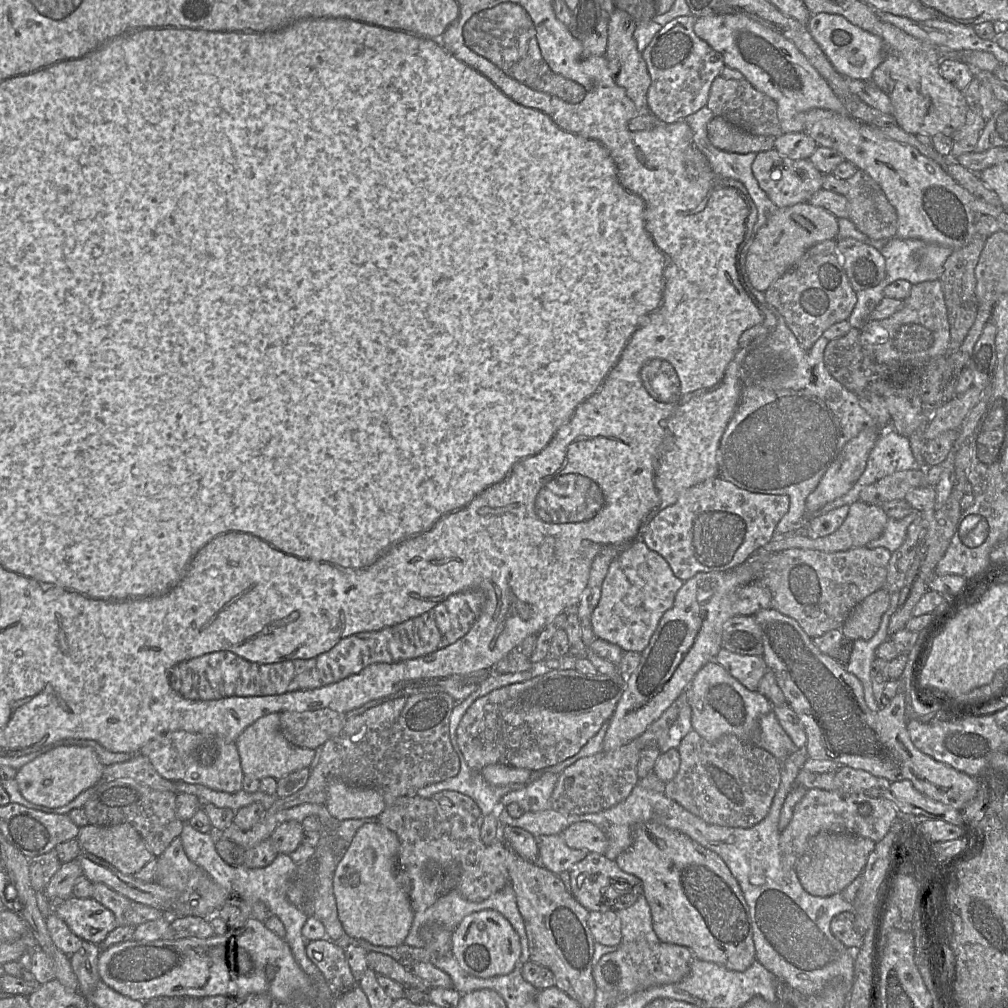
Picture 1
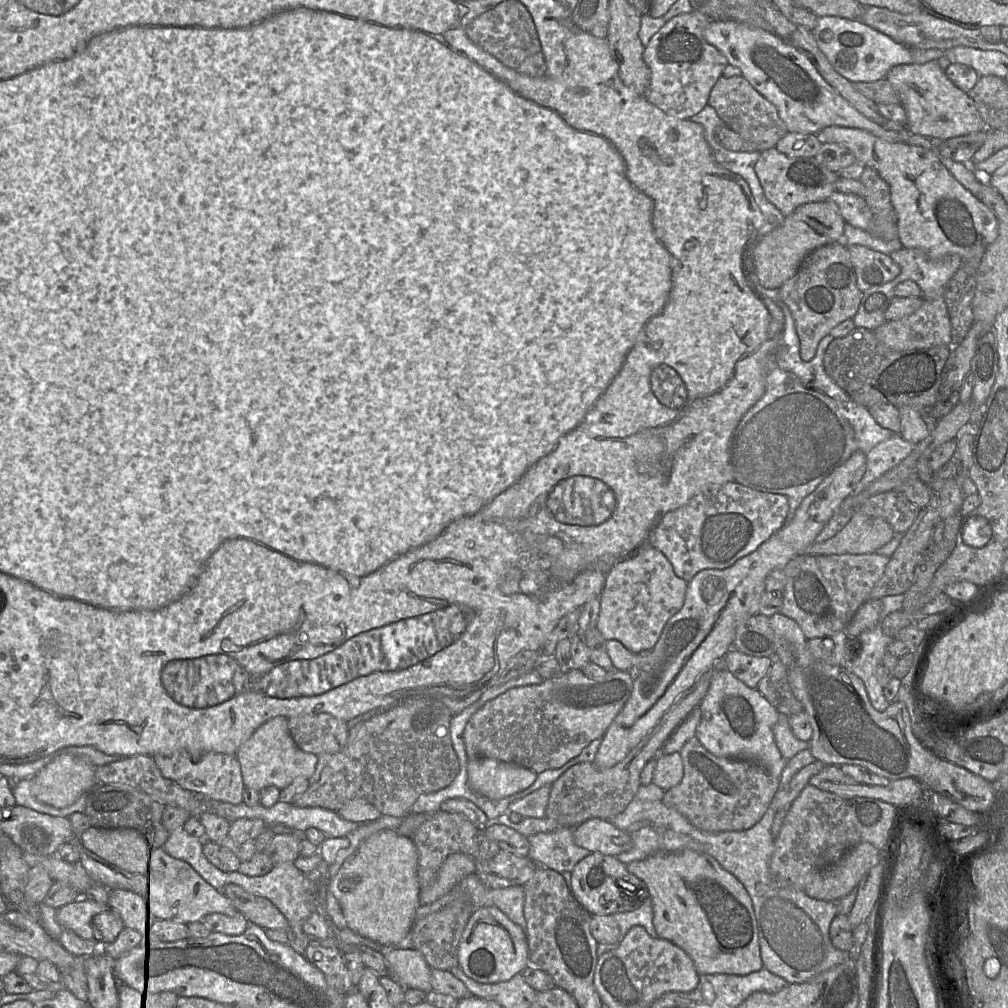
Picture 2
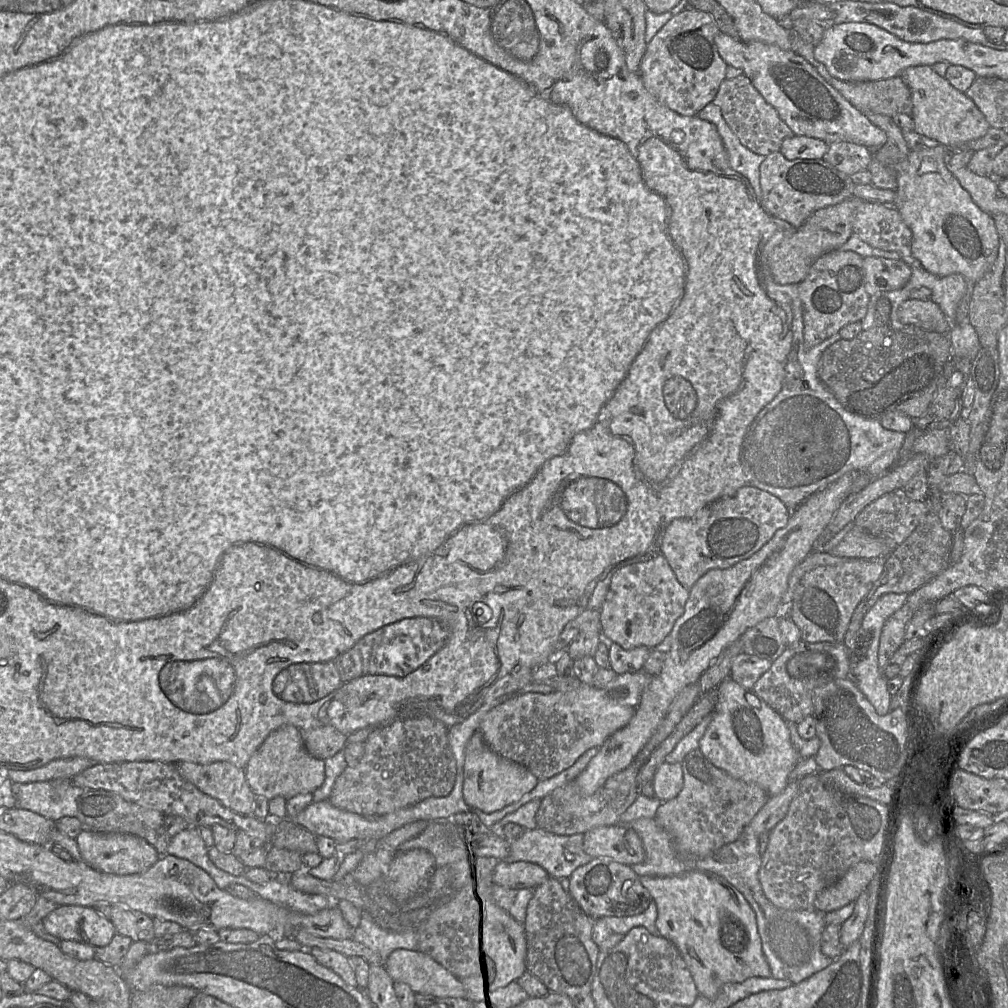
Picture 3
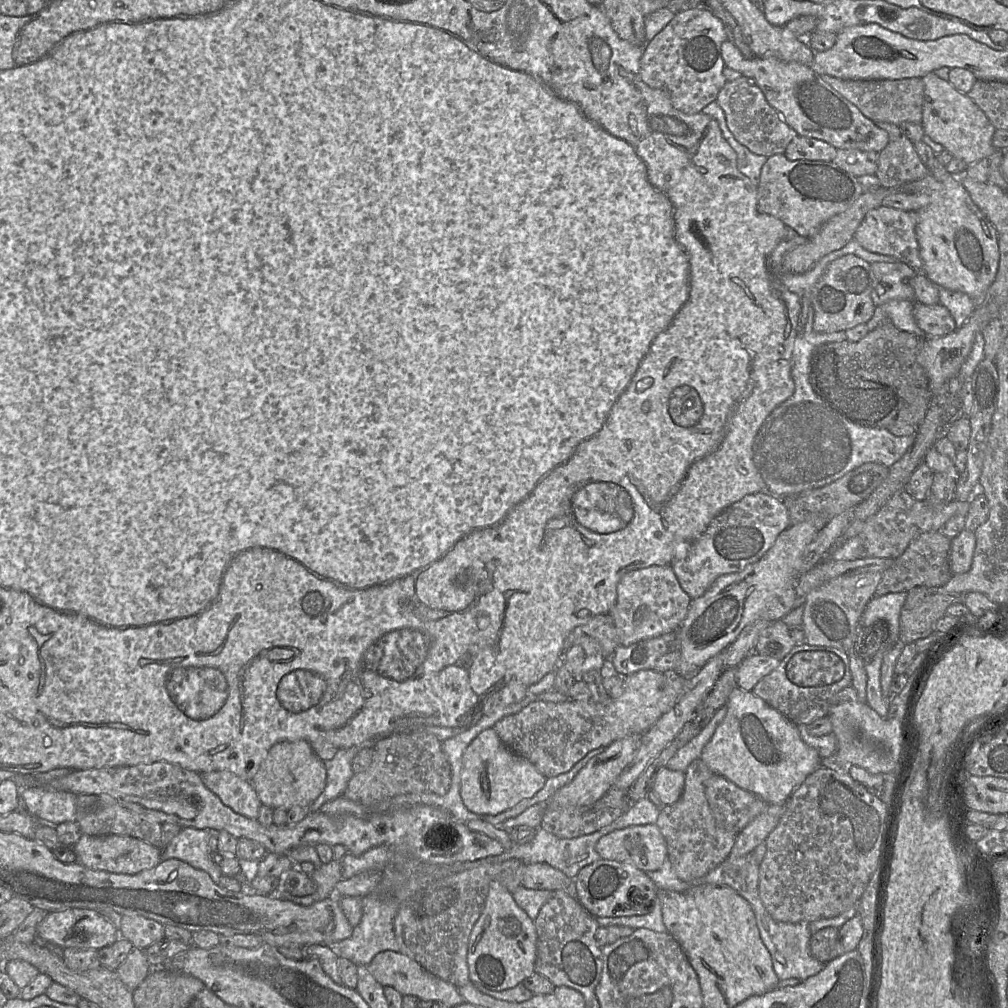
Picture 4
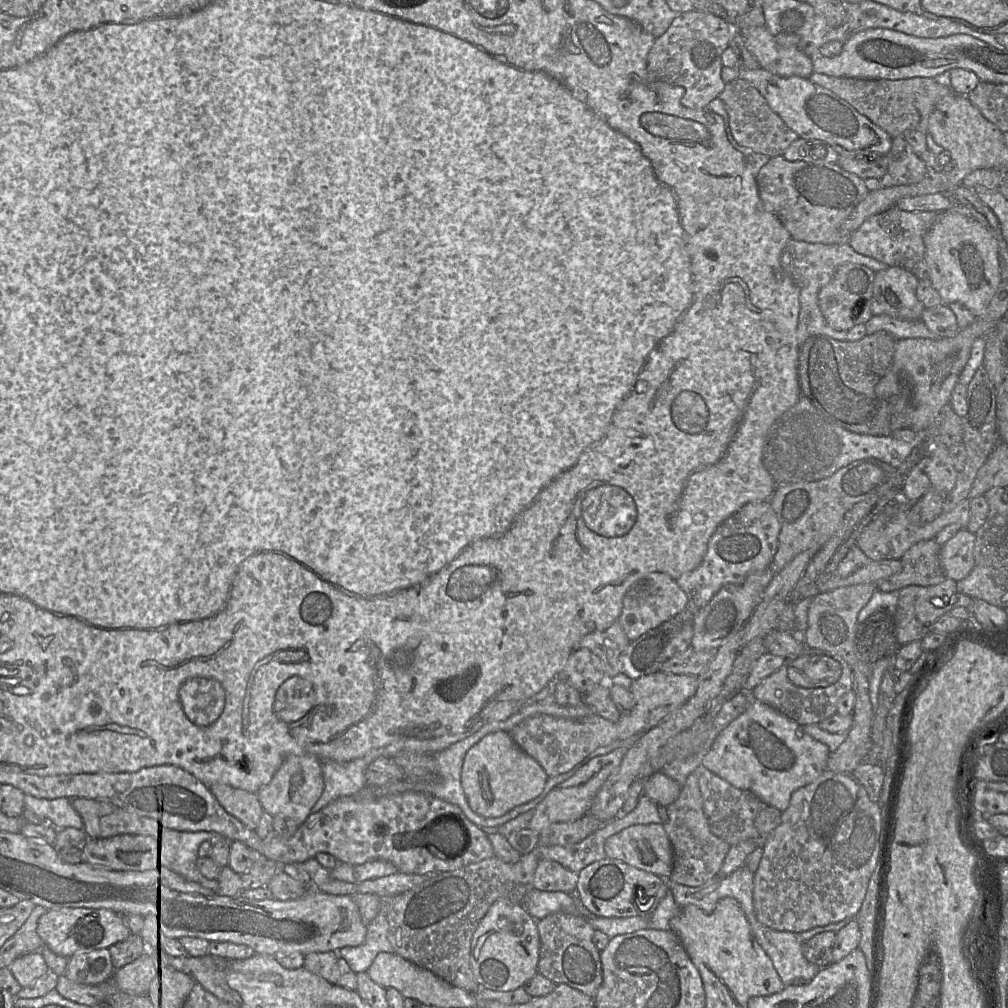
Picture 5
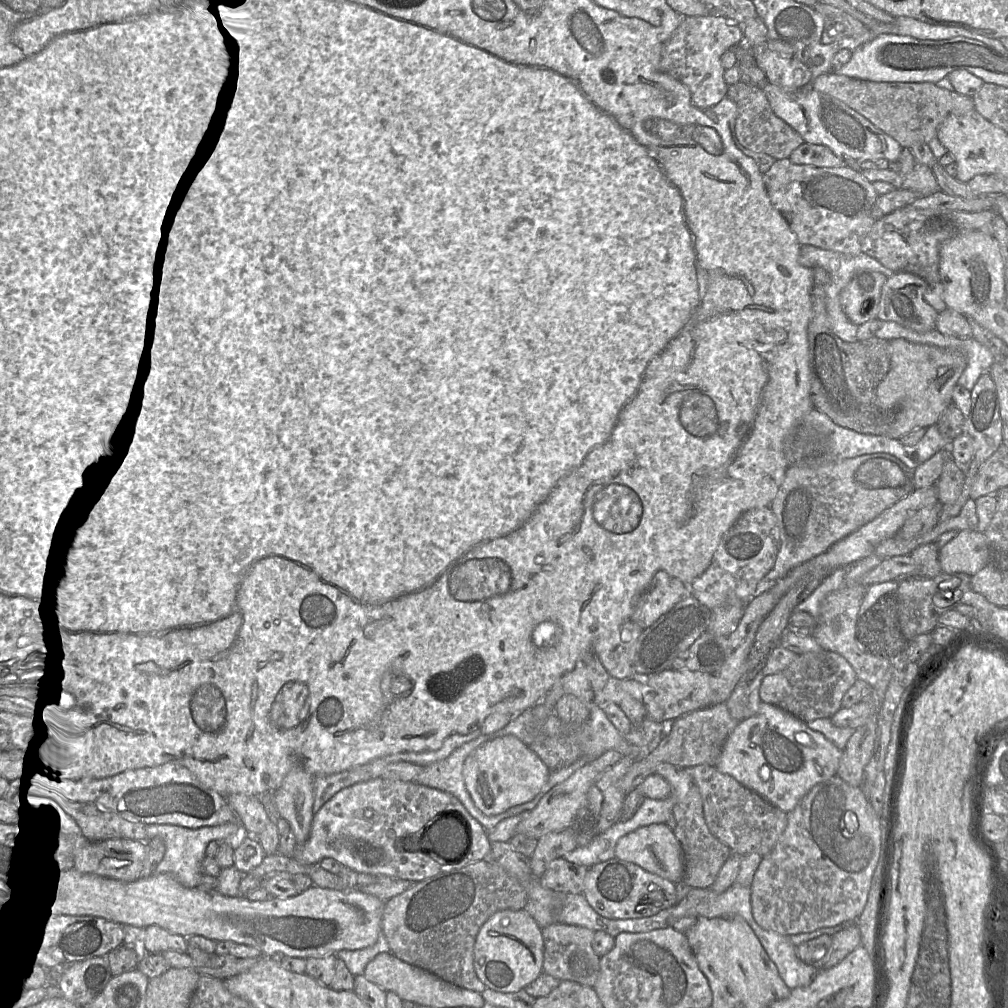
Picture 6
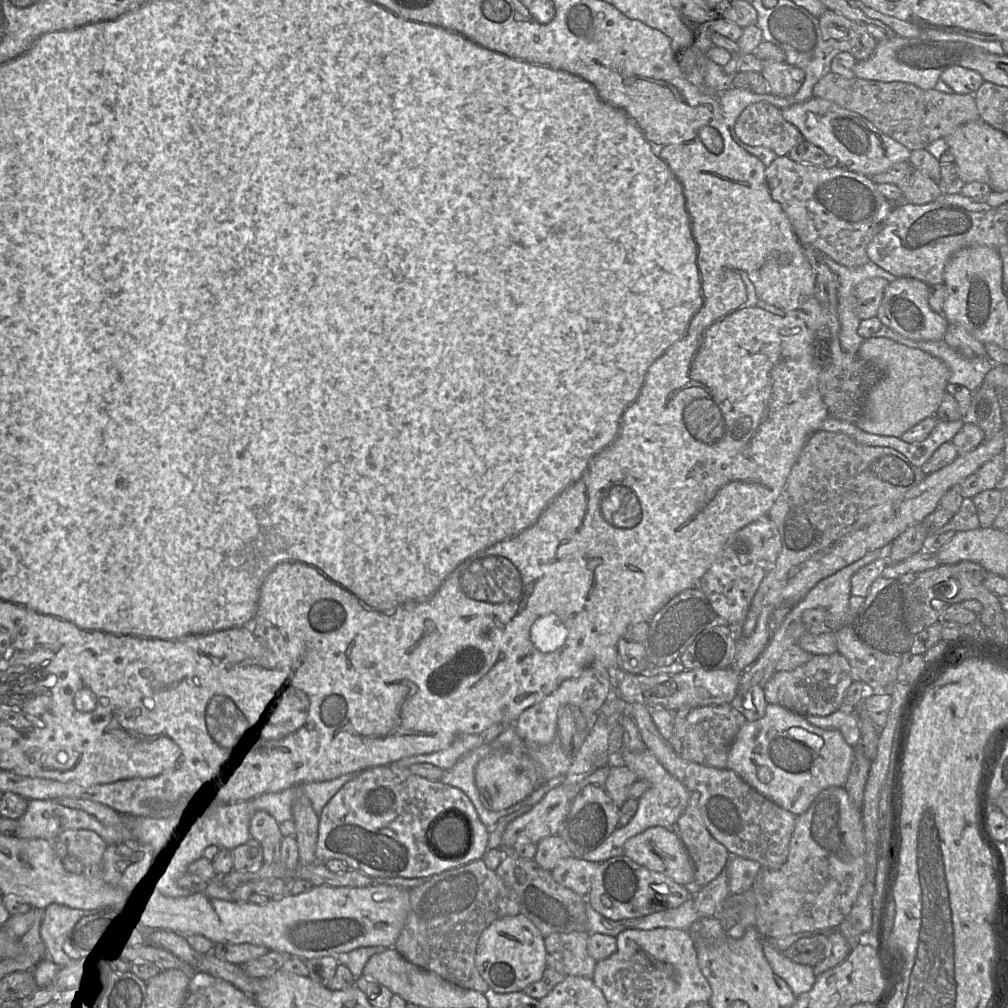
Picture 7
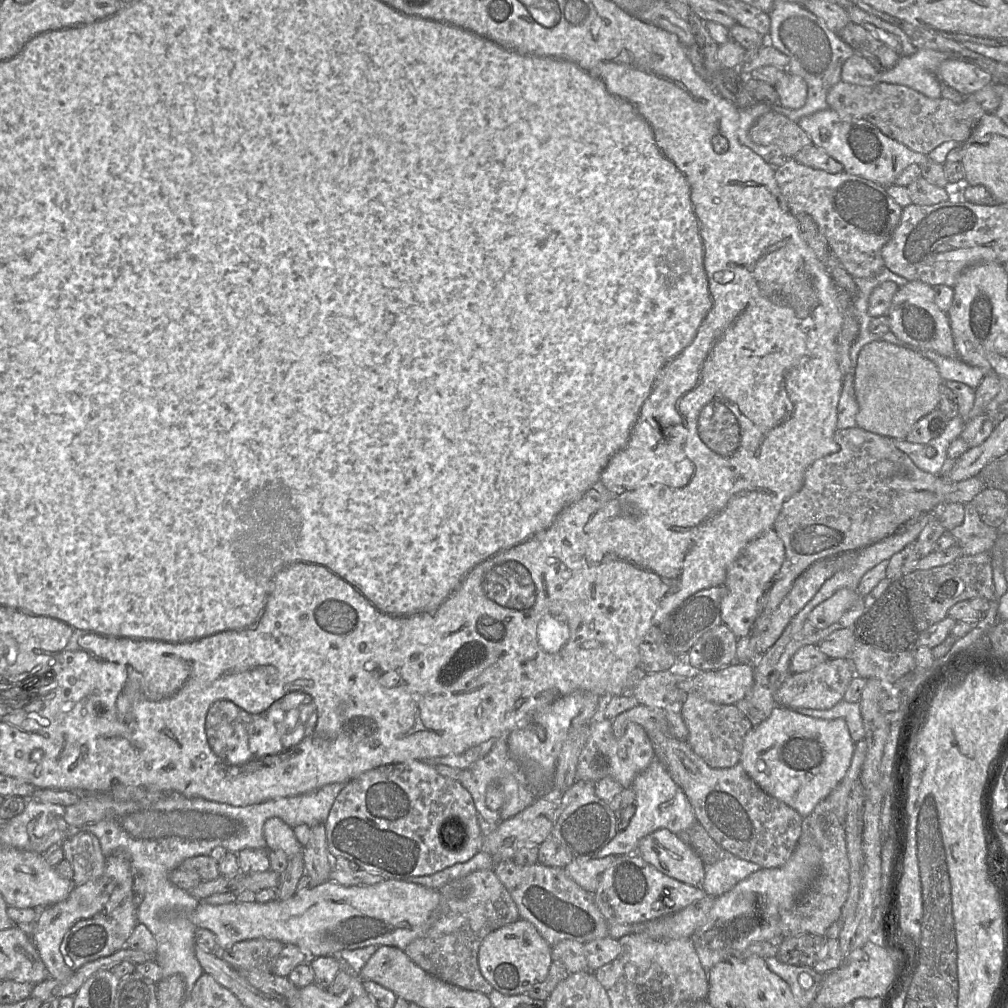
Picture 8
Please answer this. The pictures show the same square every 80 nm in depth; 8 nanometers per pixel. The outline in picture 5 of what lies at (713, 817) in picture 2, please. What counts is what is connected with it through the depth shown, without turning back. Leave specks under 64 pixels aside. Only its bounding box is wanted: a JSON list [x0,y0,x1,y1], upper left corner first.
[663,771,731,886]

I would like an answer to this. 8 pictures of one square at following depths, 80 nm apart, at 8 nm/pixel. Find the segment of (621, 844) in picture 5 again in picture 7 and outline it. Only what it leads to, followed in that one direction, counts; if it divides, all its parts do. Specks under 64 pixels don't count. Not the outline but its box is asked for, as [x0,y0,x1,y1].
[623,826,695,888]

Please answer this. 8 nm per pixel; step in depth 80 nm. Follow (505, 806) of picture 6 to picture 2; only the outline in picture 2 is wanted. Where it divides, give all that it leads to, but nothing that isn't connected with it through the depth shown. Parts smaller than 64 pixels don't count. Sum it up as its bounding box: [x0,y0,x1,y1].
[468,757,536,800]

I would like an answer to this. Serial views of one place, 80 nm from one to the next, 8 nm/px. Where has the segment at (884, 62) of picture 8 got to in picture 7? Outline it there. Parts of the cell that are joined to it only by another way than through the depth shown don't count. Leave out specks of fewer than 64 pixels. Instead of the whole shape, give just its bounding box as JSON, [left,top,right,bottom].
[819,9,878,61]

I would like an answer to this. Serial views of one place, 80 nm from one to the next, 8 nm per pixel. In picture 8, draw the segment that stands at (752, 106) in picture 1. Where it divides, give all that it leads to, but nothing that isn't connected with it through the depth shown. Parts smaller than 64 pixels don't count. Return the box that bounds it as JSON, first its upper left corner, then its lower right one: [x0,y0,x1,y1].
[749,112,813,159]

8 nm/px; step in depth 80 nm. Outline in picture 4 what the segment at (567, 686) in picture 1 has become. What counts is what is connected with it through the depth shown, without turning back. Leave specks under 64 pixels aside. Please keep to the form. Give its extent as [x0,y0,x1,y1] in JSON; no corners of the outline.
[493,669,686,777]

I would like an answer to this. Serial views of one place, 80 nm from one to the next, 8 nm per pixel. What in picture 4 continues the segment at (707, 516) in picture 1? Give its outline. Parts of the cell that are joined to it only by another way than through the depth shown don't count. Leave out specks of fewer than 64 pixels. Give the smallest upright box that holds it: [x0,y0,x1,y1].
[670,492,790,599]

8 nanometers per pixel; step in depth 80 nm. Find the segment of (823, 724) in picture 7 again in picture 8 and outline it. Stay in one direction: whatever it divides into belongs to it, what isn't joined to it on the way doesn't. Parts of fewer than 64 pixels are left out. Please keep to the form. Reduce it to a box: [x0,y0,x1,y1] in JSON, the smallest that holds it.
[792,700,865,743]

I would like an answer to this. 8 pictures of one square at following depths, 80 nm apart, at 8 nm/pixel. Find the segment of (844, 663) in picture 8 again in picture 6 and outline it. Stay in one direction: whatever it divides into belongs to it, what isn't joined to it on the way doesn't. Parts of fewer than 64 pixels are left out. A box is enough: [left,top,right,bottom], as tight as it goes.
[759,650,857,722]

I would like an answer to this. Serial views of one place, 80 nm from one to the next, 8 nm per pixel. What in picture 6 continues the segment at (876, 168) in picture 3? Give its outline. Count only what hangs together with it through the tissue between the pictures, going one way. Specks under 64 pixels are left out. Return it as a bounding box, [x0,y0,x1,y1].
[892,148,940,196]

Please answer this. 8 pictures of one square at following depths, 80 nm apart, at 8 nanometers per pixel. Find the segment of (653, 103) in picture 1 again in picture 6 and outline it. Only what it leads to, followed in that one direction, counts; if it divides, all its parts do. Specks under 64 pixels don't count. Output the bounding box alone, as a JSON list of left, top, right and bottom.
[659,12,743,108]

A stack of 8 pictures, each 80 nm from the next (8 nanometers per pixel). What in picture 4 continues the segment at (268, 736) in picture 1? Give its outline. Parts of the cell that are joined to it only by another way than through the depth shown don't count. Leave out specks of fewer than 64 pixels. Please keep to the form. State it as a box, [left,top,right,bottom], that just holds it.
[251,740,325,809]

